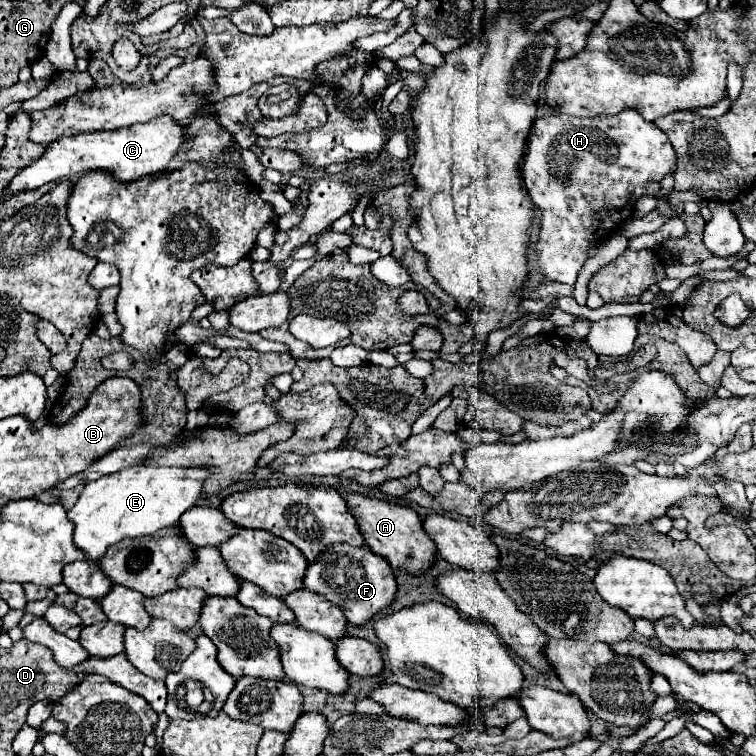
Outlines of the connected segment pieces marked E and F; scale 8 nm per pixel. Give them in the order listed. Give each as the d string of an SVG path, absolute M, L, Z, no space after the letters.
M133 465L87 483L75 507L69 509L75 523L75 545L95 561L103 557L109 545L127 537L149 537L159 529L177 525L181 513L201 499L203 481L209 473L209 467Z
M335 543L319 553L315 563L309 563L303 587L327 597L335 603L353 625L367 623L375 613L387 609L395 597L397 583L393 569L383 557L375 555L367 545L353 547L349 543Z

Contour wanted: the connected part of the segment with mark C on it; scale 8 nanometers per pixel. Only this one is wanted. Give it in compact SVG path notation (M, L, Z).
M161 115L149 123L139 123L113 131L91 131L75 137L61 137L47 147L41 159L33 165L21 169L13 183L9 185L5 197L9 199L15 191L37 189L49 181L61 181L71 175L83 175L93 169L107 169L119 177L119 181L137 181L147 175L155 175L167 169L169 159L179 153L179 147L185 143L185 127L179 125L173 117Z

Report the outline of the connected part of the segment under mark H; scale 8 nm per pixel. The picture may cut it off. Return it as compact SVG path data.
M625 109L619 115L603 115L603 117L593 117L593 119L591 117L571 117L571 115L549 115L549 117L537 119L535 125L533 125L533 131L529 135L529 151L527 151L527 157L525 157L523 181L525 181L525 187L527 187L533 203L537 205L537 209L541 213L541 231L539 231L539 241L535 245L539 271L547 279L551 279L551 281L575 285L577 275L579 275L579 271L583 269L583 265L587 261L587 249L591 245L607 239L606 236L609 236L609 231L613 231L617 225L621 225L619 221L631 217L631 213L633 213L631 205L635 205L637 197L645 195L645 183L649 183L649 181L661 181L667 173L673 173L673 171L675 171L675 151L673 151L667 135L655 123L643 119L643 115L639 111L635 111L635 109Z

